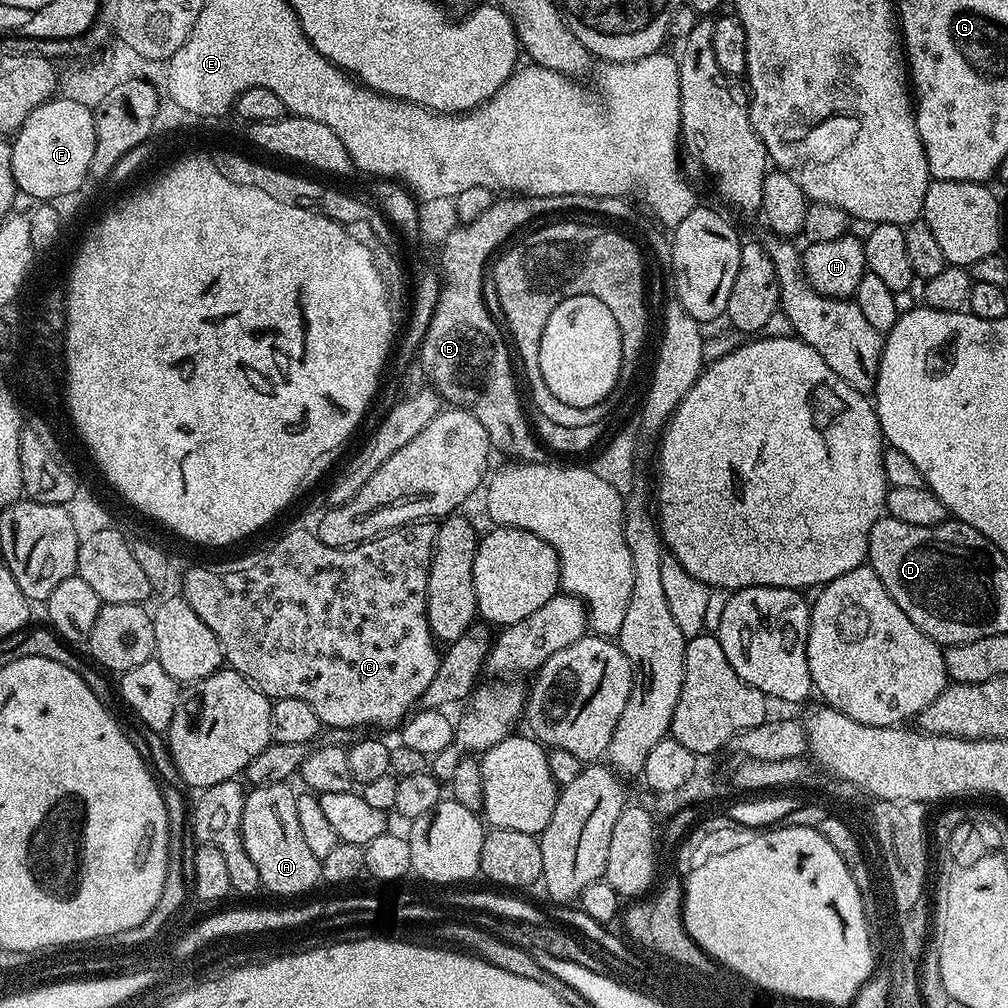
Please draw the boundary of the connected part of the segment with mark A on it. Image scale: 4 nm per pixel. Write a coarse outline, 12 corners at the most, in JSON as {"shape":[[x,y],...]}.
{"shape":[[287,783],[245,795],[242,842],[265,889],[321,883]]}

